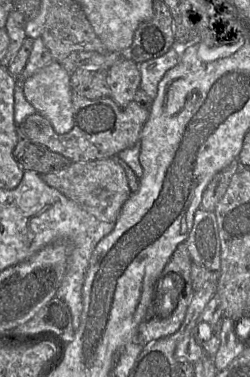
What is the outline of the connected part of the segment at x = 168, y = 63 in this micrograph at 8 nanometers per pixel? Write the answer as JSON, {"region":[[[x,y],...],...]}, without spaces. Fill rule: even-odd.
{"region":[[[175,40],[172,47],[164,55],[142,63],[137,63],[141,74],[140,89],[151,99],[156,97],[158,84],[164,74],[177,65],[186,47],[184,44],[180,44]]]}

